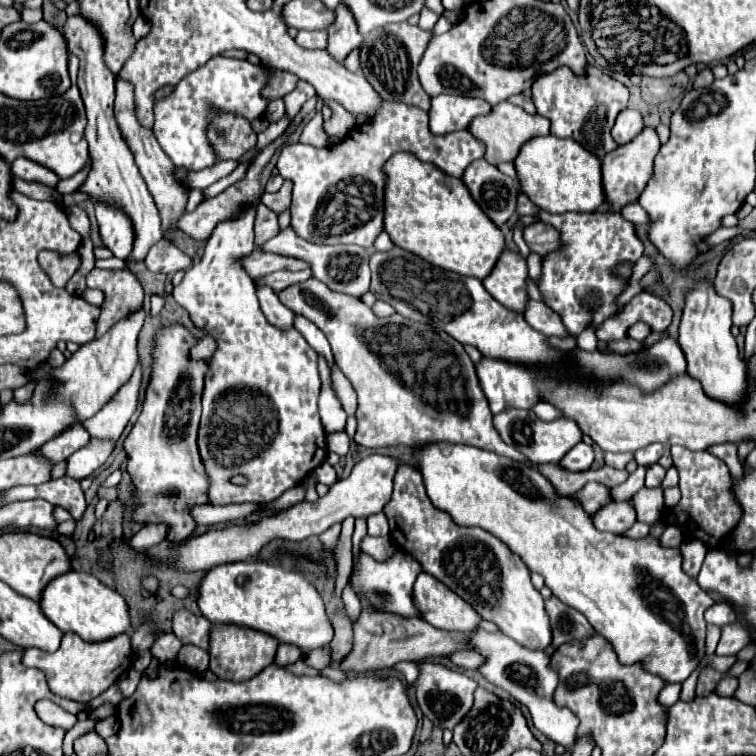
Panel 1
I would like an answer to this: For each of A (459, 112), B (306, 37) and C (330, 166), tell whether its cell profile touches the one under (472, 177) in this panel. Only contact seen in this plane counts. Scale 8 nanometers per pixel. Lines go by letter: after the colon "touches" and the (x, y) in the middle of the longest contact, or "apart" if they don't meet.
A: apart
B: apart
C: touches (469, 165)

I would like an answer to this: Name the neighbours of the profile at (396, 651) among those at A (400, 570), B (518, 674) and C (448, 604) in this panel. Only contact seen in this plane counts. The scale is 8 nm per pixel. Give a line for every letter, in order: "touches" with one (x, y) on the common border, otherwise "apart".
A: touches (385, 609)
B: touches (466, 640)
C: touches (441, 628)

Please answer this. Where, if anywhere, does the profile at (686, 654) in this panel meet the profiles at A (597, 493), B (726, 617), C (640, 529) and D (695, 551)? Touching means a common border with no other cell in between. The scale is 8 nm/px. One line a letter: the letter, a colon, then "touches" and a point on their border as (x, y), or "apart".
A: touches (580, 504)
B: touches (705, 611)
C: touches (634, 538)
D: touches (682, 568)

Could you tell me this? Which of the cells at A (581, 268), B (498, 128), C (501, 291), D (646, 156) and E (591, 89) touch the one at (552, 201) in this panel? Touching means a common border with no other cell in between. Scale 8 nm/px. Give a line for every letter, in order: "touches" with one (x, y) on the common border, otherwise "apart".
A: touches (566, 212)
B: touches (528, 140)
C: apart
D: touches (601, 180)
E: touches (578, 143)

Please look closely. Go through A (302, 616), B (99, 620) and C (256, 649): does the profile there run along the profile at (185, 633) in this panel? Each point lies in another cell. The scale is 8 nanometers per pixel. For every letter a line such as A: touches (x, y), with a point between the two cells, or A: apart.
A: touches (207, 618)
B: apart
C: touches (208, 636)

